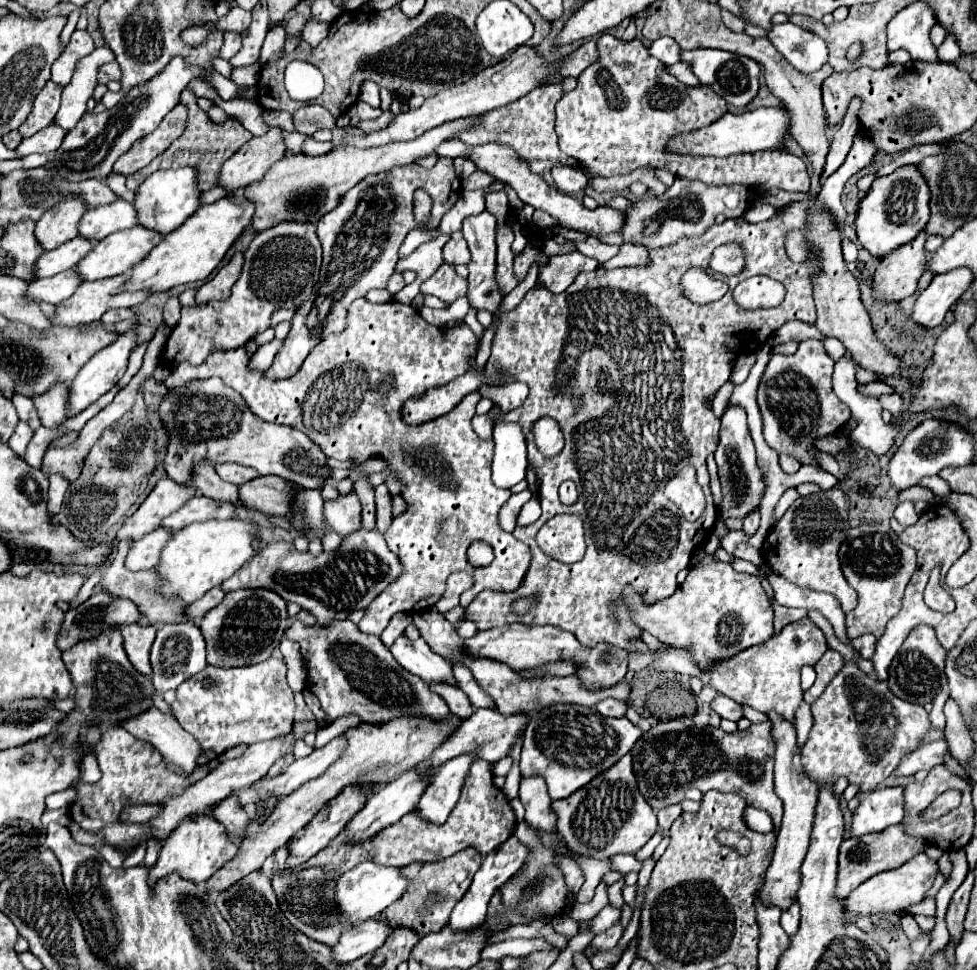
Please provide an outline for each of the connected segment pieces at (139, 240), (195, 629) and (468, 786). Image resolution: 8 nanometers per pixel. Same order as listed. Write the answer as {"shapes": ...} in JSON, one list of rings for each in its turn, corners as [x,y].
{"shapes":[[[[133,226],[129,230],[115,232],[103,238],[101,242],[97,242],[97,246],[75,266],[75,270],[81,274],[83,280],[101,280],[101,278],[123,274],[131,266],[135,266],[135,262],[141,262],[141,258],[147,258],[153,246],[157,246],[161,240],[163,240],[163,234],[153,234],[153,230],[147,230],[145,226]]],[[[179,622],[179,624],[165,624],[163,628],[159,628],[151,648],[151,666],[153,666],[153,684],[157,692],[173,690],[187,678],[203,670],[203,666],[207,666],[207,648],[199,626],[193,622]]],[[[477,760],[473,764],[473,778],[471,776],[467,778],[461,790],[461,800],[453,808],[443,826],[423,822],[423,818],[419,818],[419,814],[415,814],[413,810],[405,814],[395,826],[379,830],[375,838],[369,838],[363,844],[371,844],[373,860],[377,864],[407,866],[411,862],[435,862],[453,856],[455,852],[467,846],[475,846],[481,854],[489,854],[491,850],[501,846],[513,834],[513,830],[515,830],[515,814],[509,806],[507,796],[503,796],[501,802],[501,790],[493,784],[491,764],[485,760]]]]}

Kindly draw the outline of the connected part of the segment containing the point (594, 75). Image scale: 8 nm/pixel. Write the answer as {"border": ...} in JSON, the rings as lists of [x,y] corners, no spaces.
{"border":[[[611,34],[599,36],[597,40],[599,58],[577,78],[575,90],[563,94],[557,102],[557,136],[559,148],[563,154],[579,160],[587,176],[625,176],[637,168],[663,168],[669,170],[677,178],[699,180],[707,186],[727,186],[727,184],[743,184],[757,188],[779,188],[789,192],[807,192],[809,190],[809,172],[801,158],[785,150],[763,150],[751,152],[743,156],[729,158],[691,158],[689,154],[671,154],[667,150],[667,142],[675,134],[687,134],[691,130],[701,130],[711,122],[717,122],[723,114],[727,114],[727,102],[719,98],[707,86],[689,88],[681,84],[673,74],[667,72],[667,66],[657,58],[651,58],[647,46],[635,38],[631,42],[619,40]]]}

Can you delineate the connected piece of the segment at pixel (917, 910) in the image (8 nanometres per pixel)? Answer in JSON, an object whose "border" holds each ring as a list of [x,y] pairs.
{"border":[[[926,898],[923,901],[921,901],[919,904],[910,906],[909,908],[906,908],[905,910],[902,910],[899,913],[909,913],[909,914],[923,914],[928,916],[926,913],[935,913],[936,914],[936,902],[934,898]]]}

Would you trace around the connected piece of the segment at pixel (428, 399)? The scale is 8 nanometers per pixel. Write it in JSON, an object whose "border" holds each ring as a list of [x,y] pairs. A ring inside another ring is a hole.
{"border":[[[473,370],[463,374],[461,378],[441,386],[441,388],[433,388],[429,390],[425,396],[421,398],[413,398],[403,406],[403,418],[409,424],[423,424],[429,422],[437,416],[447,414],[465,394],[479,390],[481,384],[487,384],[487,376],[485,370]]]}

